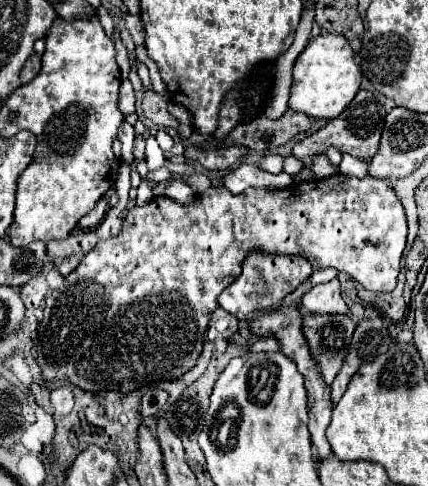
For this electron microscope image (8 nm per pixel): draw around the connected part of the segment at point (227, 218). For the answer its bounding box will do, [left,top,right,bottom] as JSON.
[38,173,408,391]

